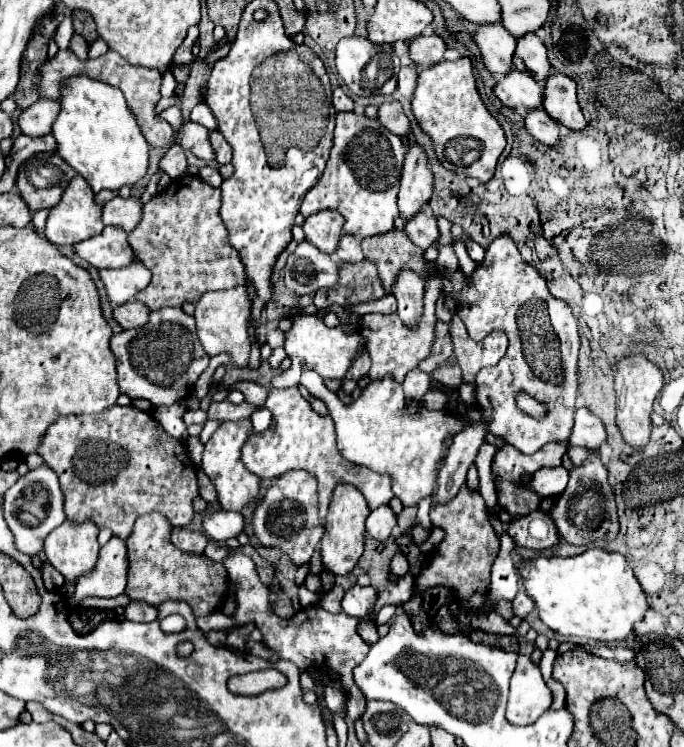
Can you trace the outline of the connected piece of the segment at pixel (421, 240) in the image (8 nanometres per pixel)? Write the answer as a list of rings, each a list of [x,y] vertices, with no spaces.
[[[420,211],[420,215],[416,215],[414,219],[410,219],[406,223],[406,233],[408,233],[410,241],[414,245],[418,245],[420,249],[428,249],[430,245],[438,243],[438,239],[440,239],[436,217],[426,215],[424,211]]]

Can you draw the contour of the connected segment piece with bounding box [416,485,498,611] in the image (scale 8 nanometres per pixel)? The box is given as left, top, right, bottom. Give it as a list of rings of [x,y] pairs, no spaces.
[[[464,485],[454,499],[450,499],[444,505],[434,505],[430,511],[430,519],[432,525],[444,529],[446,537],[432,553],[430,563],[418,575],[416,579],[418,591],[422,593],[434,585],[452,587],[466,609],[470,611],[480,609],[482,603],[486,603],[488,599],[490,567],[498,555],[498,537],[490,525],[482,495],[468,491],[468,487]]]

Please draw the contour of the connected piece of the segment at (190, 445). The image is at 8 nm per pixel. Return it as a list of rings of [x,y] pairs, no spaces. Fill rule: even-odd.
[[[190,437],[188,443],[186,443],[186,451],[188,451],[192,463],[200,469],[200,459],[202,459],[202,451],[204,451],[204,445],[200,443],[200,439],[198,437]]]

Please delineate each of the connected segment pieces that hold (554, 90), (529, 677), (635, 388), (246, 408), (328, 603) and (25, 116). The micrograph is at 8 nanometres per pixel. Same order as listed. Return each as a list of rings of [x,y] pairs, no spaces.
[[[552,73],[546,79],[542,107],[552,119],[566,125],[568,129],[578,131],[588,125],[576,101],[576,83],[562,73]]]
[[[520,655],[516,671],[510,679],[510,695],[506,705],[506,719],[512,725],[534,723],[544,711],[550,709],[552,693],[546,687],[538,665],[530,657]]]
[[[636,353],[630,357],[624,357],[618,363],[618,371],[616,371],[616,379],[614,379],[614,389],[616,389],[616,405],[618,405],[618,413],[616,413],[616,425],[618,431],[624,439],[624,443],[628,443],[630,447],[642,451],[650,439],[650,413],[652,413],[652,403],[656,393],[664,387],[664,377],[662,371],[650,363],[644,355]]]
[[[228,401],[212,402],[208,410],[208,420],[218,420],[220,422],[227,420],[250,419],[250,415],[254,411],[258,411],[260,407],[250,403],[240,403],[235,405]]]
[[[336,585],[332,591],[328,591],[326,595],[322,595],[320,607],[326,609],[328,613],[340,613],[340,611],[342,611],[342,607],[340,607],[342,595],[344,595],[344,589],[342,589],[340,585]]]
[[[46,99],[36,101],[32,107],[28,107],[18,115],[20,133],[28,137],[48,135],[52,131],[52,121],[56,119],[58,111],[60,111],[58,101],[46,101]]]

